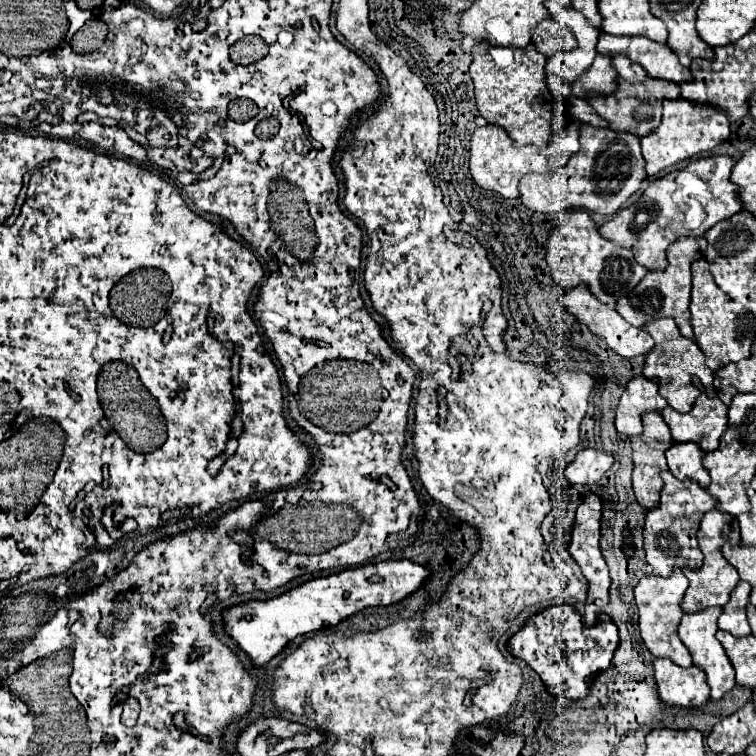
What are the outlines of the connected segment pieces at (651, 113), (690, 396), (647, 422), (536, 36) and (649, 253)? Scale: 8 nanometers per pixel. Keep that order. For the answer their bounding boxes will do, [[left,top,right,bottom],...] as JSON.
[[586,55,680,137],[644,317,716,413],[630,411,674,509],[532,19,576,57],[600,155,742,271]]

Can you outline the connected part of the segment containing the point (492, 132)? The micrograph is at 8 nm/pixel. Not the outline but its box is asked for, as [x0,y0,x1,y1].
[470,102,581,197]

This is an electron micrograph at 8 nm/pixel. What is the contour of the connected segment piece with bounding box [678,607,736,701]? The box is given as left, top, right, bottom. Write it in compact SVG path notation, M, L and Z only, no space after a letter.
M706 607L706 609L696 611L696 613L684 613L684 617L680 621L680 627L678 627L680 639L688 647L694 665L698 665L698 667L702 667L706 671L708 685L712 689L712 693L710 693L710 699L712 701L718 701L726 691L730 691L736 685L732 663L730 663L724 647L720 645L720 641L714 637L716 631L718 631L716 619L720 617L720 613L722 613L722 607Z

